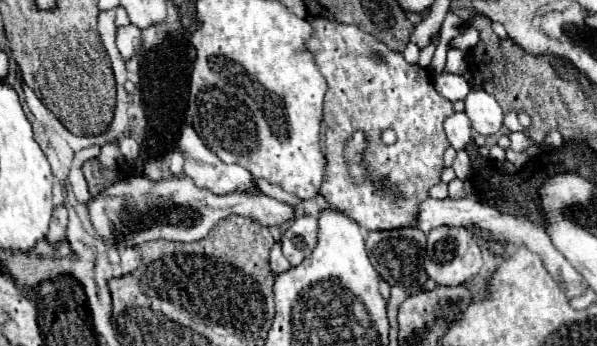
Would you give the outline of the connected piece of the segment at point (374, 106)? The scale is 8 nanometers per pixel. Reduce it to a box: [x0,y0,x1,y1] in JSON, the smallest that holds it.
[305,18,455,230]

